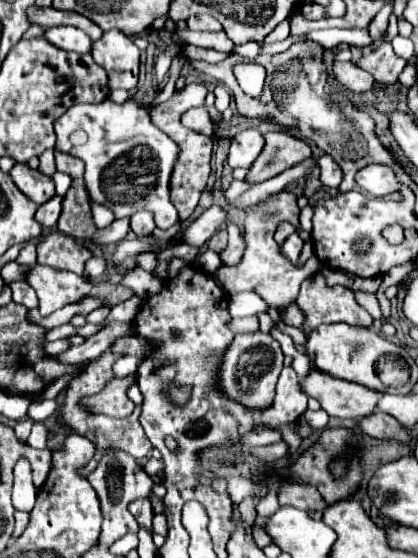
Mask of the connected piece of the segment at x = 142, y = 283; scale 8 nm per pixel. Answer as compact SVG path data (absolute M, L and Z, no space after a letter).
M136 266L134 270L128 270L126 274L124 274L124 286L128 286L130 290L134 290L134 294L142 300L142 302L146 302L148 298L152 298L152 296L156 296L156 294L160 294L160 290L162 290L162 286L164 286L164 282L156 282L156 278L152 276L152 274L148 274L146 270L142 270L140 266Z

